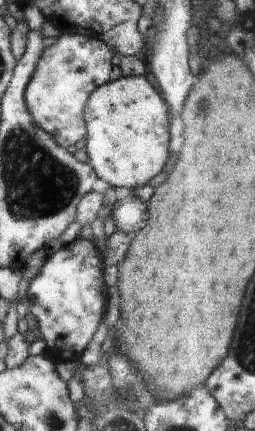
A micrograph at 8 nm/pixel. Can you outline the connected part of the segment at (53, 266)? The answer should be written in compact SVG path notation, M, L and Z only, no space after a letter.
M78 237L70 244L64 245L57 253L50 253L44 266L37 276L31 280L27 299L30 312L37 318L42 338L47 343L47 353L57 361L80 361L89 344L95 340L101 324L105 320L108 305L109 287L105 283L105 268L107 264L104 254L91 240Z

